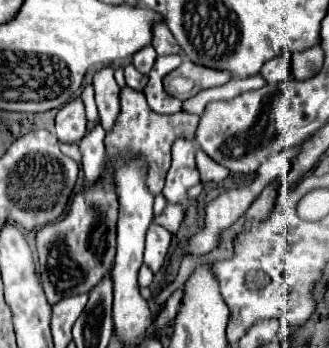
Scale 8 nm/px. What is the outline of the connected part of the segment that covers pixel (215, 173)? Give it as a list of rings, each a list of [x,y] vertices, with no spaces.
[[[200,148],[196,152],[196,164],[198,164],[198,170],[200,170],[202,182],[206,182],[206,184],[210,184],[210,182],[220,184],[222,180],[226,180],[230,176],[230,170],[228,168],[224,168],[224,166],[216,164],[214,160],[210,160]]]

